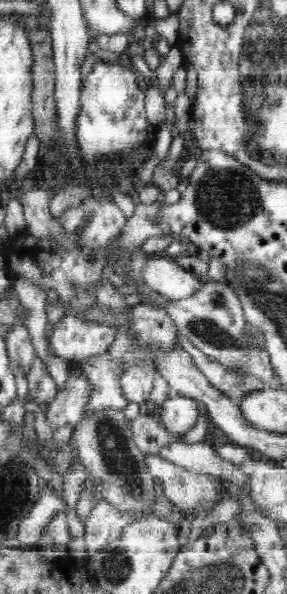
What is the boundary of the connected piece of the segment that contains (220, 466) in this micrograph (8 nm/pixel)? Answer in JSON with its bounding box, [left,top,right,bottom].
[156,442,250,497]

